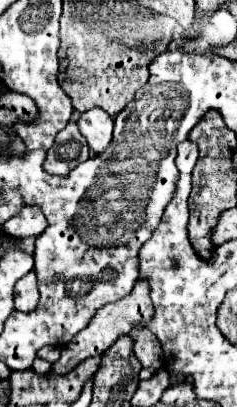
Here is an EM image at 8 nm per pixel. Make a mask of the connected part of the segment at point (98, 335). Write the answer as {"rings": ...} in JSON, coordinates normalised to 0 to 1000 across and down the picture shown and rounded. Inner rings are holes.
{"rings":[[[578,688],[561,717],[477,747],[451,747],[443,757],[426,757],[426,767],[409,767],[409,776],[392,776],[392,786],[376,791],[376,801],[359,811],[342,811],[266,860],[257,860],[257,880],[224,894],[215,914],[224,919],[274,919],[300,914],[308,904],[325,904],[325,894],[342,894],[350,885],[384,880],[384,875],[418,875],[435,870],[511,821],[536,821],[553,811],[561,796],[603,801],[603,791],[646,781],[646,742],[629,727],[629,703],[612,698],[612,688]]]}

